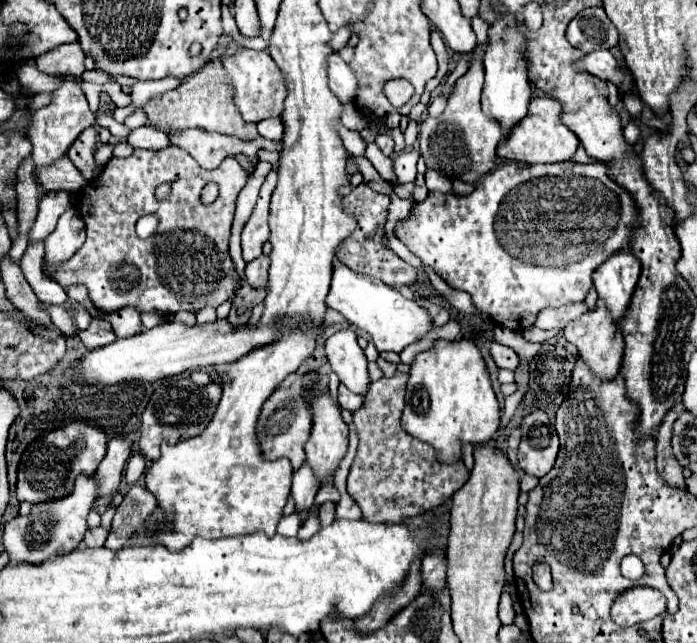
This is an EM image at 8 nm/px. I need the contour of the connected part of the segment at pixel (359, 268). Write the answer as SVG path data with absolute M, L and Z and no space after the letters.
M366 182L358 184L356 188L352 188L352 192L344 198L344 206L348 206L348 210L352 210L352 214L358 220L358 228L352 232L350 238L346 238L346 242L340 244L336 258L344 264L350 266L354 272L358 274L366 274L366 276L374 276L380 278L384 284L392 286L392 288L400 288L400 286L414 286L418 280L416 268L412 268L410 264L406 264L402 258L398 258L390 248L384 246L384 224L388 218L388 208L390 208L390 196L386 194L378 194L374 192Z

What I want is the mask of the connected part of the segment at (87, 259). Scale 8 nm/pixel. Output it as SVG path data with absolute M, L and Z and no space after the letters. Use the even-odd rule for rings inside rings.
M168 146L158 152L136 148L128 158L112 158L104 166L102 174L76 194L74 206L86 222L88 236L84 246L60 266L54 280L62 286L84 284L88 288L92 304L104 314L112 314L128 306L138 310L140 314L174 314L180 310L198 314L206 306L218 308L232 298L232 292L240 288L240 276L228 252L228 238L236 210L236 198L246 186L248 176L250 174L234 158L226 158L218 168L206 170L186 150L178 146ZM162 182L172 182L172 194L164 202L156 200L154 196L156 186ZM208 182L216 182L220 194L212 204L202 204L200 192ZM144 214L156 214L160 220L156 234L146 240L138 238L134 230L136 220Z

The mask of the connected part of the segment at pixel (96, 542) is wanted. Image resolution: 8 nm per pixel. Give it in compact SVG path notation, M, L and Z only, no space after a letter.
M98 526L98 528L88 530L88 532L84 534L84 540L82 540L82 542L86 544L86 548L100 548L100 546L104 546L106 536L108 536L108 532L106 532L102 526Z

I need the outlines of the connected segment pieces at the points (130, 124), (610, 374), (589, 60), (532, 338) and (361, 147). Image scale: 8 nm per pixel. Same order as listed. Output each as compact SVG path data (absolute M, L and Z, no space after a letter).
M137 110L124 121L124 124L129 129L136 129L142 126L153 126L152 123L147 119L144 110Z
M598 300L594 312L586 312L582 318L570 322L570 324L564 328L564 338L578 348L580 358L582 358L584 364L592 370L592 374L598 374L598 378L612 380L612 378L618 374L618 370L620 370L624 340L622 340L622 334L620 334L618 328L616 328L612 316L610 316L608 310L604 310L604 308L606 308L606 306Z
M596 50L592 54L584 54L584 58L576 60L572 66L574 66L574 70L594 74L594 76L598 76L602 80L612 80L614 84L618 84L620 92L626 92L626 90L630 90L634 86L630 74L624 74L618 68L618 62L614 60L614 56L610 52L606 52L606 50Z
M531 326L530 328L524 330L522 334L527 341L534 343L543 343L556 336L558 331L558 329L541 330L536 326Z
M342 126L342 128L340 128L340 136L342 136L342 140L344 140L346 150L348 150L352 156L364 156L366 144L360 142L360 134L358 134L358 132L352 132L352 130L348 130L348 128Z

